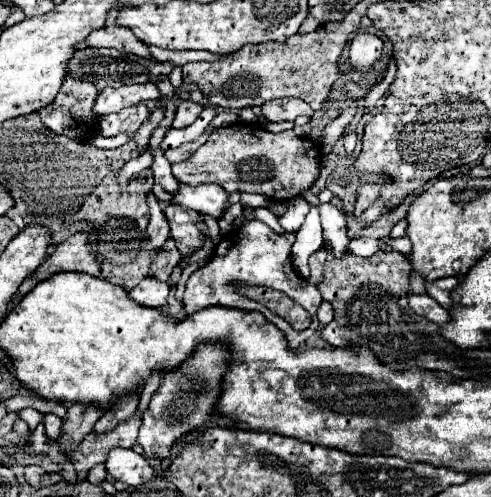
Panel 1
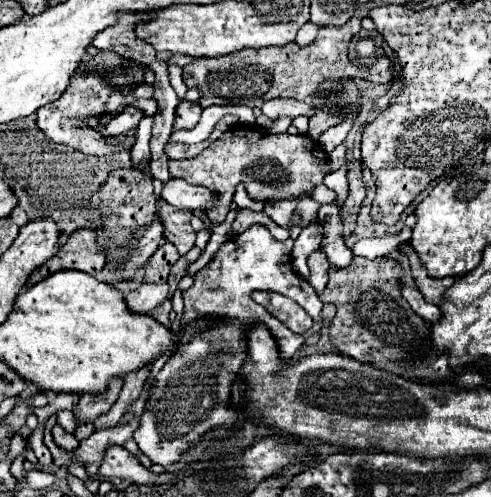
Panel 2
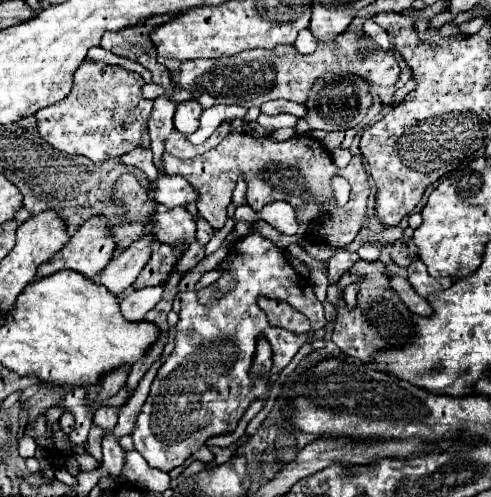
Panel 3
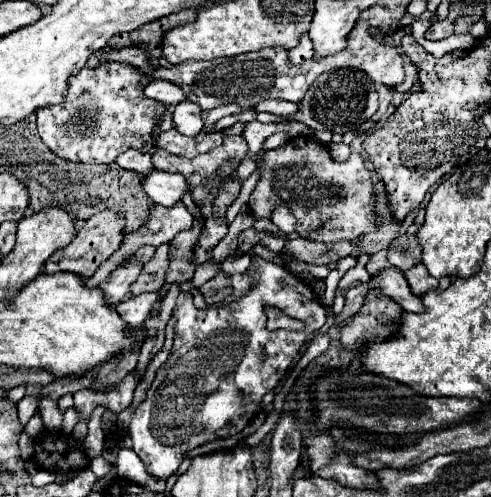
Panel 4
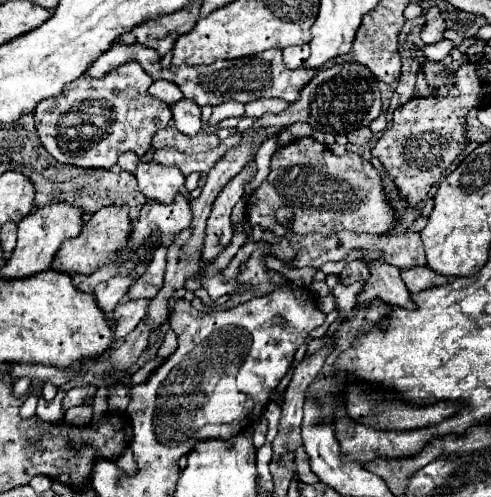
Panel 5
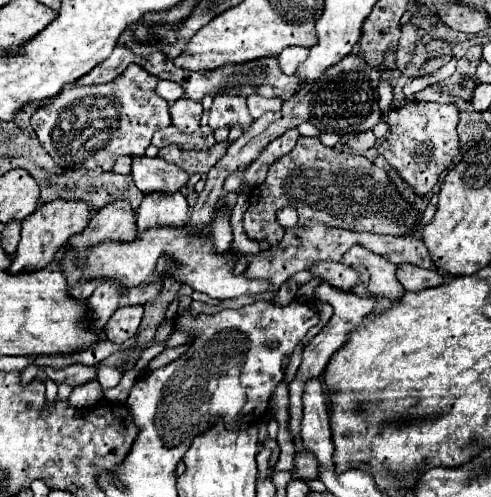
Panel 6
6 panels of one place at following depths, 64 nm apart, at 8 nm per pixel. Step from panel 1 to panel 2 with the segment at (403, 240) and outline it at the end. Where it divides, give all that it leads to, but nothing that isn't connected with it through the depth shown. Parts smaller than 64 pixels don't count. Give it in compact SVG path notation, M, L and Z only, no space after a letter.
M409 241L399 245L398 248L408 256L410 266L412 266L412 276L416 278L416 284L418 284L420 292L424 294L424 298L430 300L432 304L440 304L444 298L444 292L452 286L454 278L440 278L440 280L430 278L426 274L426 270L420 266L420 260L418 260L418 256L416 256L416 252L414 252Z

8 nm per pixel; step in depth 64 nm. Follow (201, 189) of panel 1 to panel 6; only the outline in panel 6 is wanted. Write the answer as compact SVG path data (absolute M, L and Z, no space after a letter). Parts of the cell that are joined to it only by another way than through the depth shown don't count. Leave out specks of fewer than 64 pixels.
M134 156L132 158L132 178L138 190L148 192L166 192L174 194L184 186L184 170L176 164L168 164L160 158Z

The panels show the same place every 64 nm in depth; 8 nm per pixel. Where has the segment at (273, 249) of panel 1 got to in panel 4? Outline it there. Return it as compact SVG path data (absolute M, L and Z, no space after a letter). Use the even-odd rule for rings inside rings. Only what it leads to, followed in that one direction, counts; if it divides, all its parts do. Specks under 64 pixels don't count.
M254 248L248 252L250 266L246 274L252 278L252 288L234 302L222 304L218 308L196 308L192 302L190 292L180 292L174 308L176 316L176 336L172 352L166 364L156 372L156 378L146 394L146 400L136 410L130 422L130 434L134 442L134 452L144 460L146 470L156 478L168 478L178 470L186 452L218 440L230 438L238 434L256 414L256 406L266 392L270 392L284 372L290 368L292 360L296 358L298 350L302 348L304 340L308 340L312 332L318 332L326 324L326 310L318 302L318 296L310 288L310 284L302 282L296 274L286 270L284 266L264 260L254 254ZM264 306L278 306L288 316L304 320L304 332L290 332L290 330L268 330L266 328L266 314Z

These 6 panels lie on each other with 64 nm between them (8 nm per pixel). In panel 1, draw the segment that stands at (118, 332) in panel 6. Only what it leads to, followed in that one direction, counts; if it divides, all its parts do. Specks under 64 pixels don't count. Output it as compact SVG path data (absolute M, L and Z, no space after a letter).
M146 276L136 288L130 290L132 300L136 300L142 306L152 306L152 308L166 306L168 294L170 294L170 286L152 276Z

